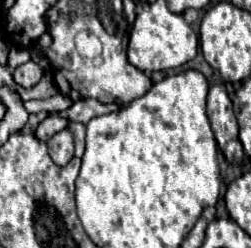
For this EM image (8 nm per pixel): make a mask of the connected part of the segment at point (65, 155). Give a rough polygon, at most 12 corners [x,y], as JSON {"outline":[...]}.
{"outline":[[69,129],[55,133],[49,155],[57,165],[73,157],[73,135]]}

